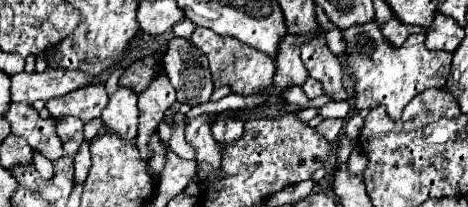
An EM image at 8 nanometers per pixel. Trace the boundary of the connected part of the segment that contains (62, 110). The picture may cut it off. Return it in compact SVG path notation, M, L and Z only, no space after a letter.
M90 76L92 84L78 88L76 92L64 94L60 98L52 98L46 102L46 108L52 118L60 116L76 116L82 122L98 118L102 108L108 104L108 94L100 76Z

